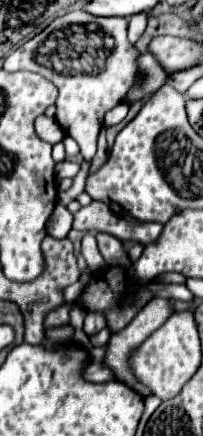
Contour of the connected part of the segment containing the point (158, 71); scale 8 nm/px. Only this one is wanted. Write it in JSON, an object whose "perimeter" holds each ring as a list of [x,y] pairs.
{"perimeter":[[[142,54],[140,58],[142,58],[142,60],[140,60],[140,66],[148,72],[148,78],[146,78],[146,82],[142,84],[142,88],[138,86],[136,92],[128,96],[128,100],[130,100],[128,104],[140,100],[142,96],[152,94],[156,88],[160,88],[160,86],[168,80],[168,72],[164,70],[164,66],[162,66],[162,64],[160,64],[152,54]]]}

